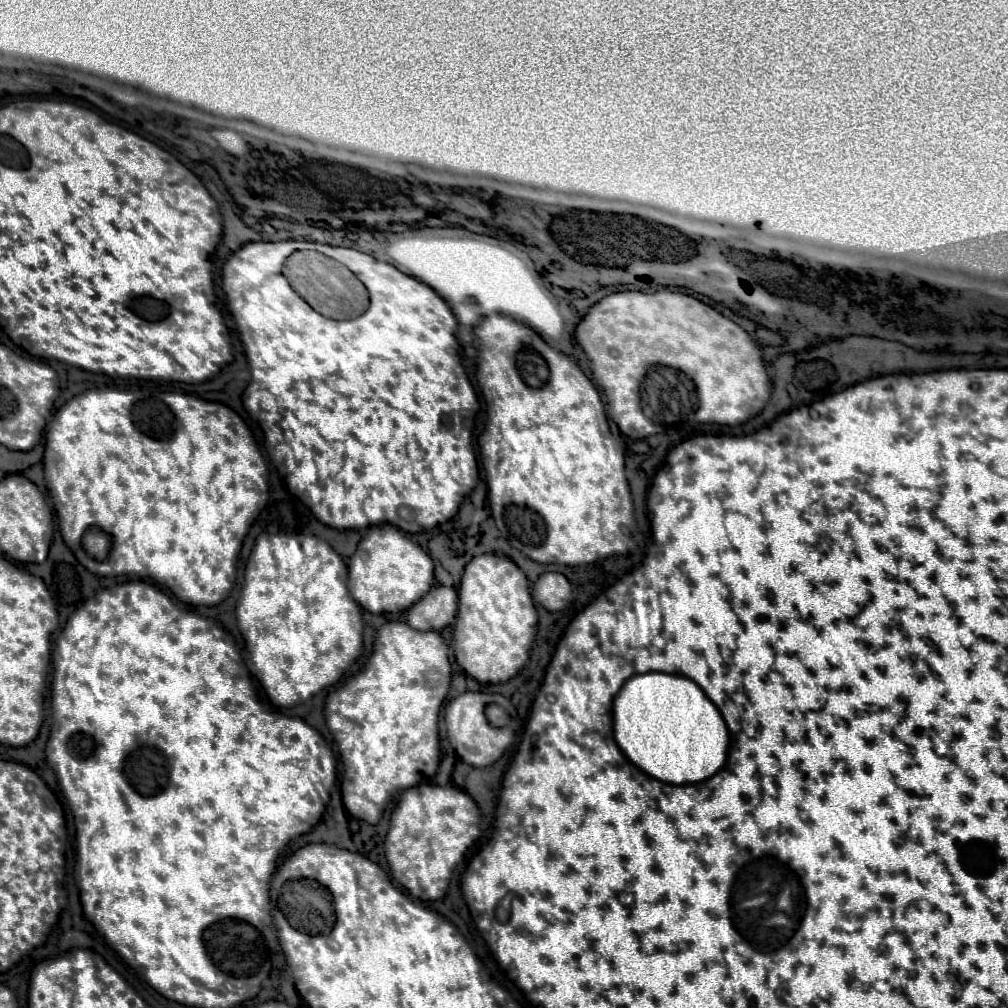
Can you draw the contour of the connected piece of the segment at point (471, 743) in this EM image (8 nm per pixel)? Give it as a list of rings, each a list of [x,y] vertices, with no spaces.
[[[475,691],[461,693],[459,697],[455,697],[445,707],[445,723],[447,723],[449,743],[457,751],[457,755],[465,763],[469,763],[473,767],[493,765],[505,753],[505,749],[511,745],[511,741],[515,737],[515,731],[511,727],[493,727],[493,725],[489,725],[487,717],[485,717],[485,707],[489,703],[497,703],[497,705],[513,711],[513,703],[509,699],[505,699],[503,695],[497,695],[497,693],[475,693]]]

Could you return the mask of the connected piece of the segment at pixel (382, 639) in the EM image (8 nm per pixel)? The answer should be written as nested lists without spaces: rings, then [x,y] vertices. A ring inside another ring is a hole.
[[[403,621],[385,623],[379,629],[373,645],[375,649],[365,669],[355,677],[351,677],[343,687],[327,695],[325,717],[327,717],[327,727],[337,743],[339,755],[343,743],[343,759],[341,759],[343,803],[353,817],[377,825],[383,813],[383,805],[395,793],[419,785],[421,781],[429,781],[437,772],[442,756],[437,721],[439,721],[439,707],[451,683],[451,665],[447,657],[447,645],[437,631],[417,631]],[[431,669],[439,669],[439,673],[445,679],[439,687],[427,687],[423,681],[425,673]]]

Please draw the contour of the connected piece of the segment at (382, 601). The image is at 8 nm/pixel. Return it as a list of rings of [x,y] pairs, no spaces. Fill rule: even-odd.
[[[381,523],[367,529],[369,533],[359,541],[357,551],[349,559],[349,593],[351,597],[369,613],[393,613],[393,611],[405,611],[413,603],[417,603],[433,585],[433,559],[411,539],[407,539],[399,527]]]

